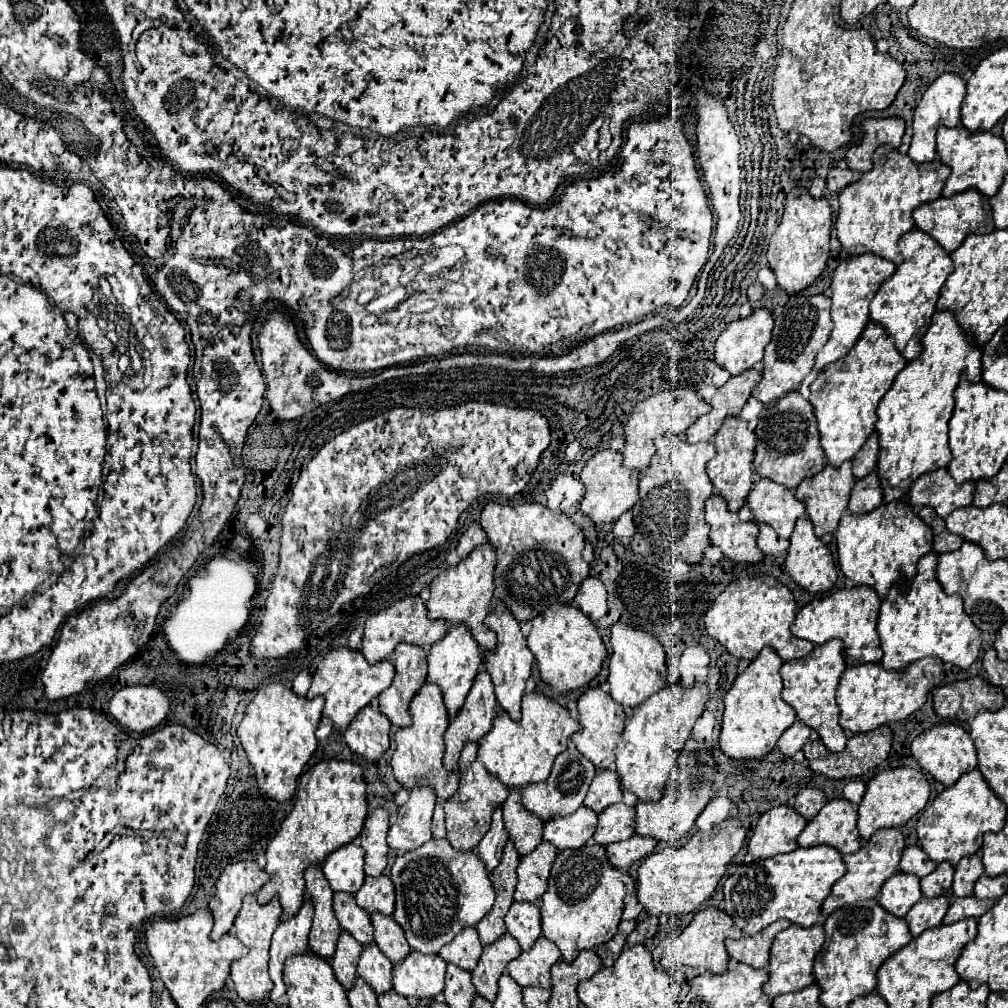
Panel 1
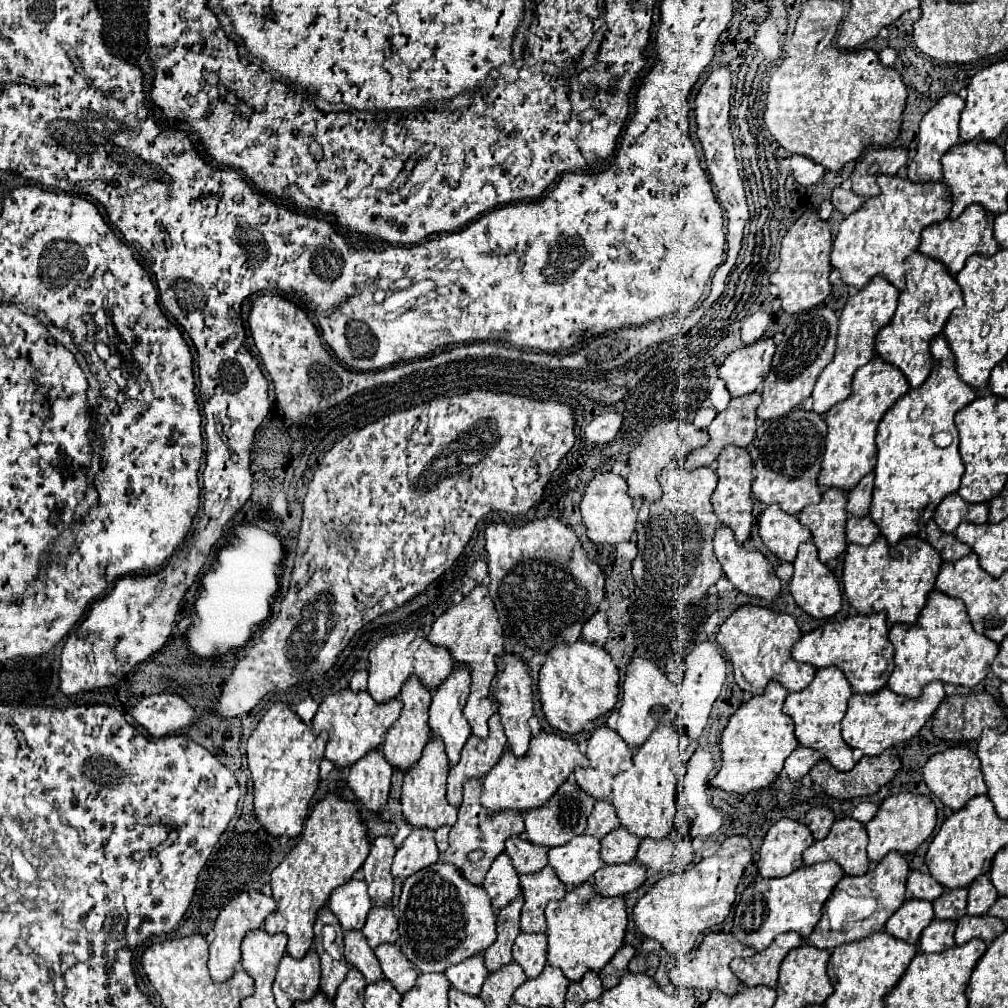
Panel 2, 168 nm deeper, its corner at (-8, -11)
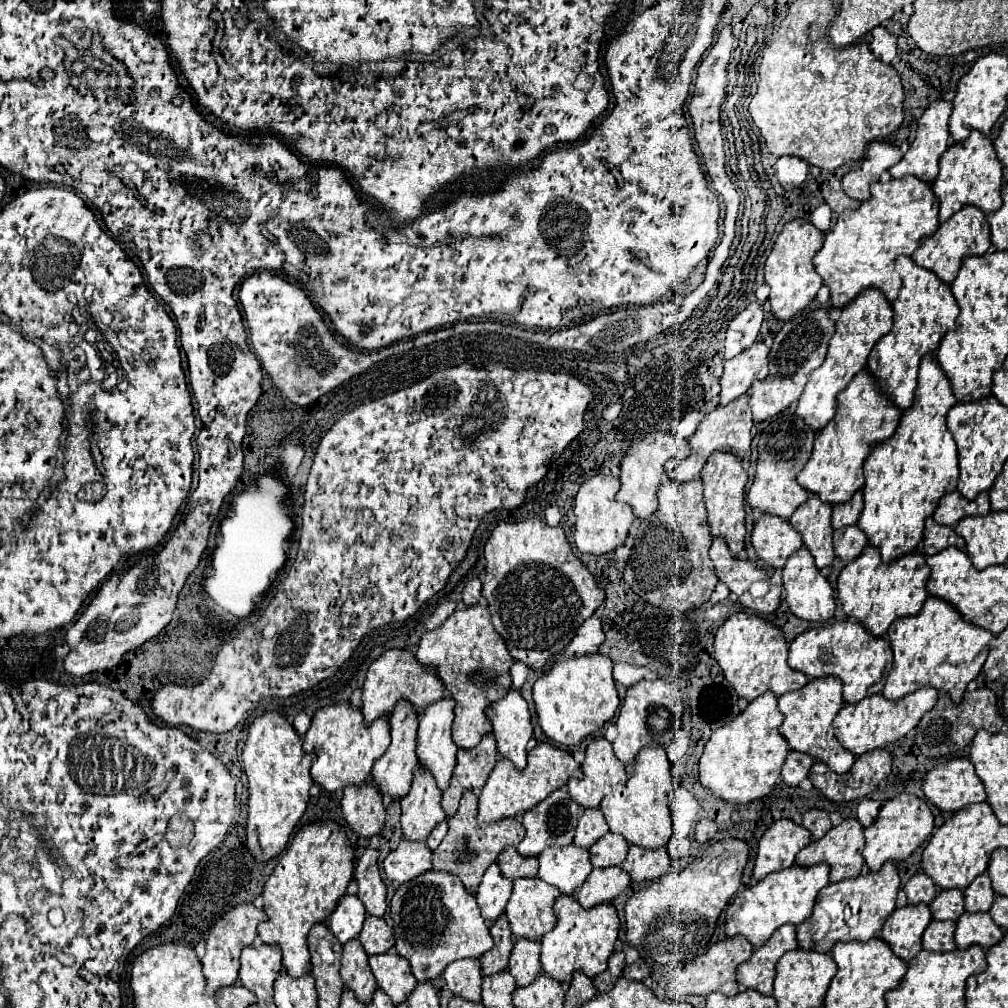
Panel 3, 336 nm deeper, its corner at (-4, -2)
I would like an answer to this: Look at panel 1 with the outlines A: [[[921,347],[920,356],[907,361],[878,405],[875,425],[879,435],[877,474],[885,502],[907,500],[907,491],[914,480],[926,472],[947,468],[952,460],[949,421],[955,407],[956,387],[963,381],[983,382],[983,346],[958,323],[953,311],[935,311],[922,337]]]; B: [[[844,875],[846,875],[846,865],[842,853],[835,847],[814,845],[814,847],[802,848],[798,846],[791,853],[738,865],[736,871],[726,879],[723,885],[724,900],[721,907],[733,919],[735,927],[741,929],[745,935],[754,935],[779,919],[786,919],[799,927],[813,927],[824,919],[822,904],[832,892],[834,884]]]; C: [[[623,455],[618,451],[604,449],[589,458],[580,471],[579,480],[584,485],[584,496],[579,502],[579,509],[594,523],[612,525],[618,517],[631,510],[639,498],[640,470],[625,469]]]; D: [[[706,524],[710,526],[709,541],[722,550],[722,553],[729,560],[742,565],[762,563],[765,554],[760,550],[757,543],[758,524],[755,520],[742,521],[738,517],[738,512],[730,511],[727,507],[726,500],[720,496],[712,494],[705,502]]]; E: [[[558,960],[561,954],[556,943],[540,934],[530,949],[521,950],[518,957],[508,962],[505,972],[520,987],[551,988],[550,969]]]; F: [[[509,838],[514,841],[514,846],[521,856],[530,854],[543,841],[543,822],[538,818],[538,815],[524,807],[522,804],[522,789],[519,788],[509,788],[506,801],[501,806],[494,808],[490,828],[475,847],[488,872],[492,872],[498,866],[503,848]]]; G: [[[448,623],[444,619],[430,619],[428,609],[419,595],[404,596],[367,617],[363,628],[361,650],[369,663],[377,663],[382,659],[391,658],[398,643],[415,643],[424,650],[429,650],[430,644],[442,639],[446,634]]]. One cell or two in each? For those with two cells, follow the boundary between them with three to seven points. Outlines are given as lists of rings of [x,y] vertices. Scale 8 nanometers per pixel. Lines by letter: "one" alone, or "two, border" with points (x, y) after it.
A: one
B: one
C: one
D: one
E: one
F: two, border (501, 806), (505, 830), (509, 837)
G: one

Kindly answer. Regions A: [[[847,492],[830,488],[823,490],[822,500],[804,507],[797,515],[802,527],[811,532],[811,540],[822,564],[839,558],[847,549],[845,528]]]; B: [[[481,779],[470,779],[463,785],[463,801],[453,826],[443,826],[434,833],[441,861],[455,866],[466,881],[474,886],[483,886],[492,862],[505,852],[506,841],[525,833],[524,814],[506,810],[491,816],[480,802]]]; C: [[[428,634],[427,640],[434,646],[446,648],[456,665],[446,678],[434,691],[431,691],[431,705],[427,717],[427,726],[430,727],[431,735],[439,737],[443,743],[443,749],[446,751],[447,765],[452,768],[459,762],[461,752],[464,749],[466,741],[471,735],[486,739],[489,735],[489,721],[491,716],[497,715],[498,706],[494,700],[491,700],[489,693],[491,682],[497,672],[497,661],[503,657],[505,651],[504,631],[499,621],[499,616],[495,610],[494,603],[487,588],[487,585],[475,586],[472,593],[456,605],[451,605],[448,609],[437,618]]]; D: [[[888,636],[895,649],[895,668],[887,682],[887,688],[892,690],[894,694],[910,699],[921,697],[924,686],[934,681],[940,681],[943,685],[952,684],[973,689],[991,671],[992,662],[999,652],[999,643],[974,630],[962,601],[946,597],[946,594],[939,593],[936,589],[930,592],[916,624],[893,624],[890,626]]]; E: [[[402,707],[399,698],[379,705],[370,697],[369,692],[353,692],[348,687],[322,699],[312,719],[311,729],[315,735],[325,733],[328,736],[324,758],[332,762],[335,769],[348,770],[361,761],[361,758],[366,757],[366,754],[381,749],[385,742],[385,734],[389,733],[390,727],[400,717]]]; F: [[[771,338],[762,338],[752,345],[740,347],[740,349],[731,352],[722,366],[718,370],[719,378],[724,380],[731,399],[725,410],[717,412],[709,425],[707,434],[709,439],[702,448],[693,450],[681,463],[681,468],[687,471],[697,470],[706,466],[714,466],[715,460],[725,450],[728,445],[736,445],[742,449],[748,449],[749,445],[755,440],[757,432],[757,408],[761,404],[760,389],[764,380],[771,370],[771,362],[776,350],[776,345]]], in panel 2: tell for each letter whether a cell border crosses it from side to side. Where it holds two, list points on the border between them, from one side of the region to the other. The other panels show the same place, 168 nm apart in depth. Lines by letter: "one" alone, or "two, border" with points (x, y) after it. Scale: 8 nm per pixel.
A: one
B: two, border (451, 827), (448, 832), (448, 845), (443, 854)
C: two, border (456, 664), (462, 665), (469, 672), (468, 694), (462, 713), (469, 724), (471, 734)
D: one
E: one
F: two, border (759, 392), (754, 390), (731, 399)

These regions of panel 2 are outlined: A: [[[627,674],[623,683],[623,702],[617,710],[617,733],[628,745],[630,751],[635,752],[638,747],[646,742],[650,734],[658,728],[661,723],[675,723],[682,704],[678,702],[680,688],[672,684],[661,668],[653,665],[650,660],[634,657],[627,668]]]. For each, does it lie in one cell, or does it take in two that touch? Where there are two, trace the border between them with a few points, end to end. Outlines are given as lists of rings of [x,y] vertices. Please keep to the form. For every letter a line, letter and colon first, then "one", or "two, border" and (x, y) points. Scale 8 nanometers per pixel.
A: one

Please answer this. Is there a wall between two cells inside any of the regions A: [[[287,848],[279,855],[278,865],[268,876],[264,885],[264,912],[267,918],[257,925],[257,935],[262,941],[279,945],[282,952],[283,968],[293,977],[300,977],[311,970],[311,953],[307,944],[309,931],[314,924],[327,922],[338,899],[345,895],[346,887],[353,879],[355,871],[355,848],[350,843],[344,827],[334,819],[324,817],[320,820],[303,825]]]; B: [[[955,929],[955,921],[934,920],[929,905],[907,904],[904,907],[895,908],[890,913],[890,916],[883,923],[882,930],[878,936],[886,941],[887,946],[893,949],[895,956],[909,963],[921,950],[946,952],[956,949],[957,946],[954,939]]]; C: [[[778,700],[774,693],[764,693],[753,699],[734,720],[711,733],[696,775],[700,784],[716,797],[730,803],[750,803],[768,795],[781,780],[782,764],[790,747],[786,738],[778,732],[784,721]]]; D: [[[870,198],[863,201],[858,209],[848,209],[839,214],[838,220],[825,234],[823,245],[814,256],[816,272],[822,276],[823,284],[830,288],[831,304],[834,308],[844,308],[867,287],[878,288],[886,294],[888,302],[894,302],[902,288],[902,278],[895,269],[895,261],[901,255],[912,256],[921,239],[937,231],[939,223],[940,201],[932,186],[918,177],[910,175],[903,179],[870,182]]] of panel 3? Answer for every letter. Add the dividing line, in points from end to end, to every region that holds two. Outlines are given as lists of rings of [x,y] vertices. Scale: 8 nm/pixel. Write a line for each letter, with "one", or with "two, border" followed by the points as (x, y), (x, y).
A: one
B: two, border (932, 918), (921, 934), (920, 944), (923, 949)
C: one
D: one

